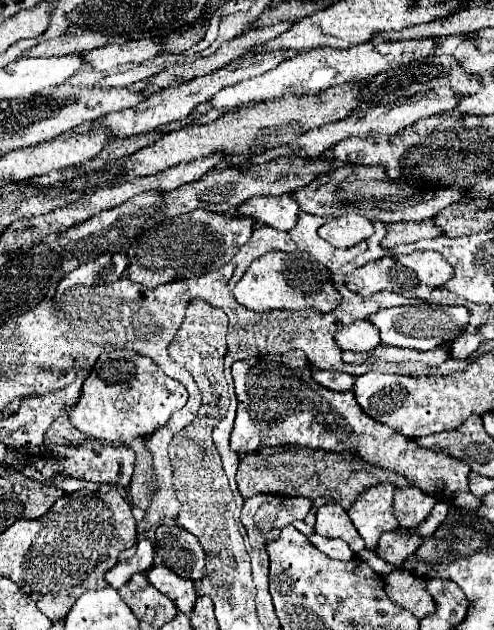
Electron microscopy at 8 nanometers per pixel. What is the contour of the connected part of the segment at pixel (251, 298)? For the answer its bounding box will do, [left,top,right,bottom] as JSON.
[234,252,342,312]

